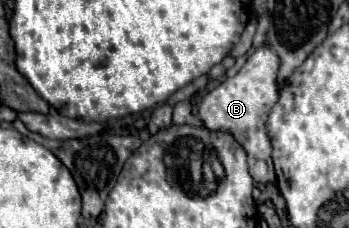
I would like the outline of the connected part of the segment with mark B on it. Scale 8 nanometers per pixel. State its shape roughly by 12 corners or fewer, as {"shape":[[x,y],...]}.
{"shape":[[263,44],[201,98],[205,128],[231,132],[251,176],[275,180],[265,122],[279,98]]}

